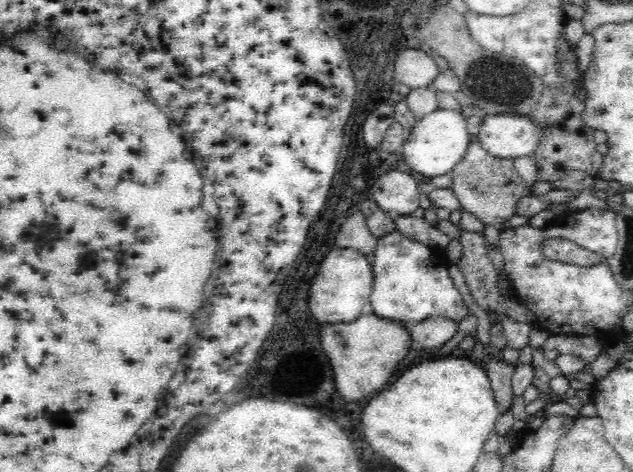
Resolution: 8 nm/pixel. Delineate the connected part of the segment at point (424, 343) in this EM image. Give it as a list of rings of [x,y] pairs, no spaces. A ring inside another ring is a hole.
[[[431,316],[409,326],[411,349],[437,348],[458,332],[458,322],[445,316]]]

